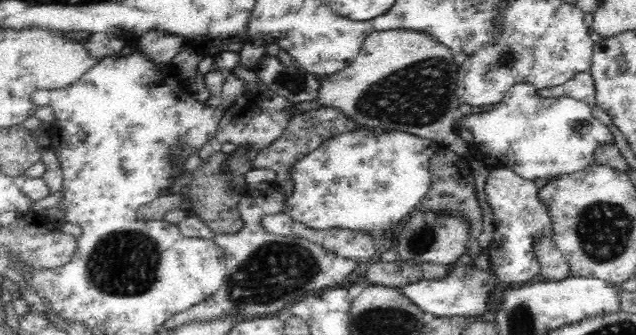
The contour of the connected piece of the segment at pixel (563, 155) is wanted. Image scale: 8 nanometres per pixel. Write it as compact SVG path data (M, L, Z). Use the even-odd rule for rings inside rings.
M529 82L516 83L498 102L499 106L486 112L464 114L461 118L461 128L469 130L474 140L471 142L471 154L479 152L487 169L505 167L517 176L533 182L537 178L559 178L585 170L595 164L595 152L605 145L615 145L614 131L610 126L599 122L592 114L592 108L575 98L551 98L547 93L538 90Z

